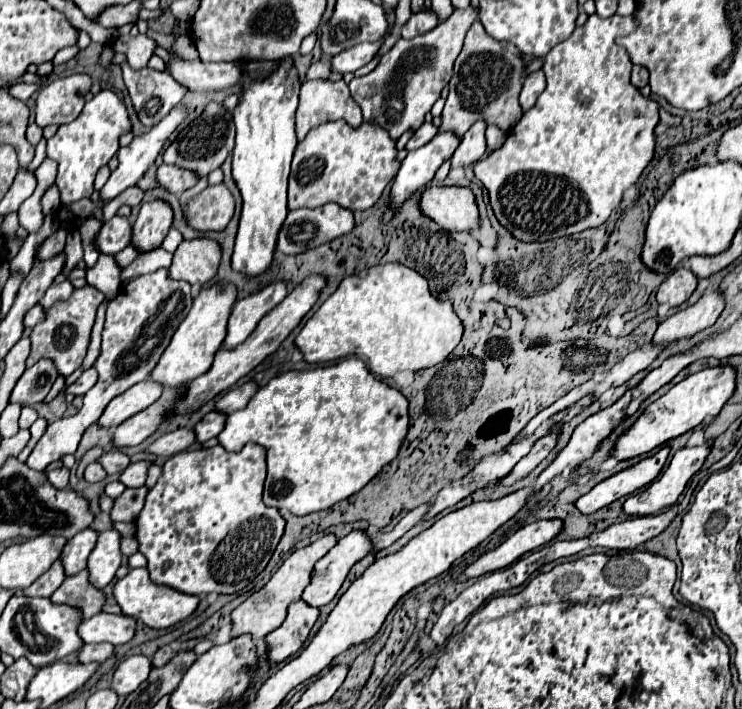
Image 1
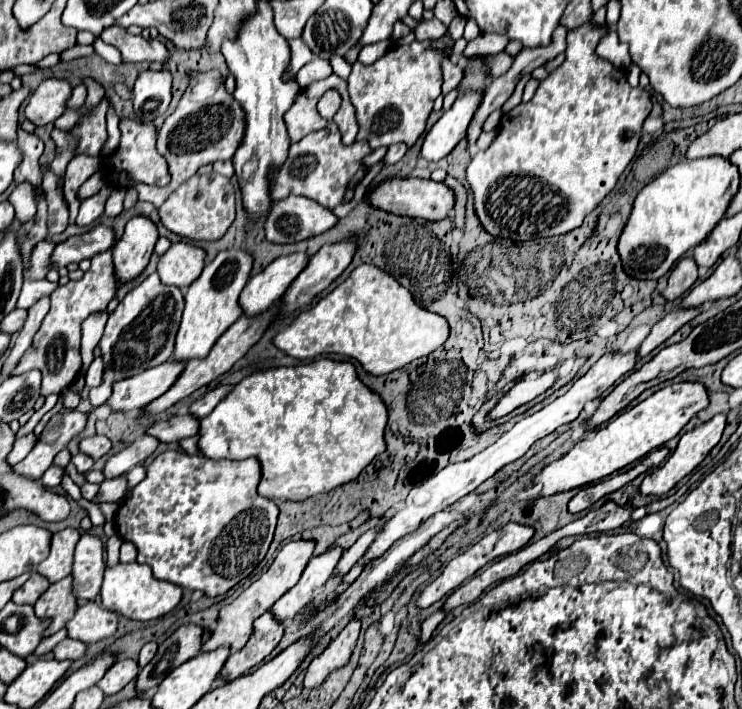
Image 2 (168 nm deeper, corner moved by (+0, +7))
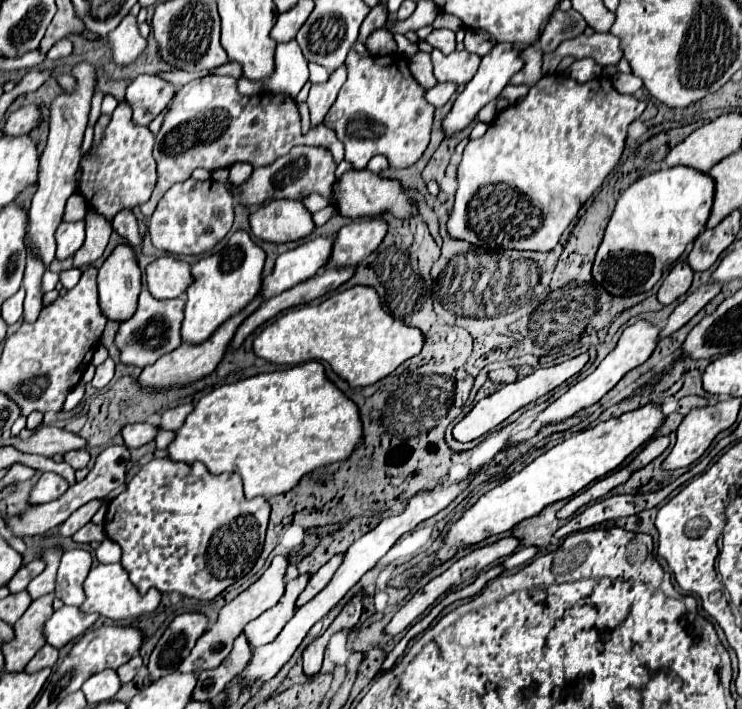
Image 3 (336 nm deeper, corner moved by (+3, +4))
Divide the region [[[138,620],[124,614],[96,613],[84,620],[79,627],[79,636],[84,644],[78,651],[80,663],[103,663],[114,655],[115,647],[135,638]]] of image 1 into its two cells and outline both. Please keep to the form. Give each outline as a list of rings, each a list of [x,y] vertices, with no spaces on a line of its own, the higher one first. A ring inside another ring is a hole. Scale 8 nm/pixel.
[[[96,613],[94,617],[84,620],[79,627],[79,636],[84,644],[113,644],[114,646],[128,643],[135,638],[138,620],[124,614]]]
[[[83,644],[78,651],[80,663],[86,664],[91,662],[103,663],[114,655],[115,647],[113,644]]]

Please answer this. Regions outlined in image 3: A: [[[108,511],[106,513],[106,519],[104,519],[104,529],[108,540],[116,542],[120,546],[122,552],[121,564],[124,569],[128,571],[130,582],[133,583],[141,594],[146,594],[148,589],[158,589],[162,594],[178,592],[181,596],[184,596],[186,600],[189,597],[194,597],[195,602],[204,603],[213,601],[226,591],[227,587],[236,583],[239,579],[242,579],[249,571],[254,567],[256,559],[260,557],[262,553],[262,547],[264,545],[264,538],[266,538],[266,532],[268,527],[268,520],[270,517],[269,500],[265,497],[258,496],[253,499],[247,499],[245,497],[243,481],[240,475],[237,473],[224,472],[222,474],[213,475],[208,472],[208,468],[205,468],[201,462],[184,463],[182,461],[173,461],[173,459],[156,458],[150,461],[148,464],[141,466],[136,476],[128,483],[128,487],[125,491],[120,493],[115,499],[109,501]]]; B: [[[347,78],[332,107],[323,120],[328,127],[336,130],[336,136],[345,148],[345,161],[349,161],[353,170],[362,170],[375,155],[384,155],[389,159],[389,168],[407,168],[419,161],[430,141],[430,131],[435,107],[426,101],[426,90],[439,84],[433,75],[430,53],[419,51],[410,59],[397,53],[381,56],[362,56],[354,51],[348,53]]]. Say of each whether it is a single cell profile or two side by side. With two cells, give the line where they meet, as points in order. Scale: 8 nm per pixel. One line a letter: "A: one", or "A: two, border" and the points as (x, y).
A: one
B: two, border (407, 60), (411, 75), (425, 90)

